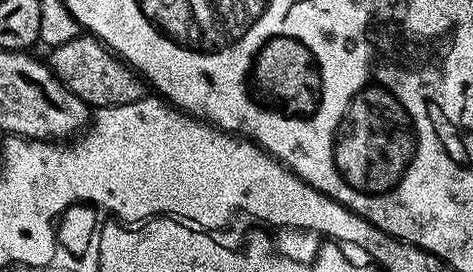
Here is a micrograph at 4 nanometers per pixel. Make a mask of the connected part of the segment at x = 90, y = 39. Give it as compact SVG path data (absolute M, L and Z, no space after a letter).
M90 34L75 36L70 42L51 49L48 55L46 63L51 71L90 108L126 106L130 102L144 99L146 95L145 81L117 53Z

